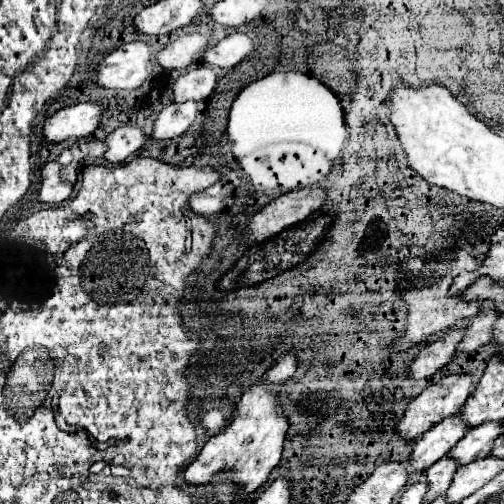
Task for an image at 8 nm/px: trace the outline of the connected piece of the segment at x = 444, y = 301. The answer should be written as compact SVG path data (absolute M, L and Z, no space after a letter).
M449 264L449 272L445 272L445 276L441 276L441 280L437 280L435 284L427 284L425 288L417 288L417 292L405 292L403 298L407 302L407 310L409 310L407 328L405 328L405 334L393 342L393 350L405 350L411 344L427 342L429 336L441 334L441 330L447 330L457 320L479 314L482 301L475 300L469 304L463 300L461 294L450 295L449 289L453 284L453 278L455 278L455 264Z

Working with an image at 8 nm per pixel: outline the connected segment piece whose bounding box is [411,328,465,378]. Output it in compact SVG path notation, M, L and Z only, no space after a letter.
M451 328L443 336L439 336L435 342L427 344L413 360L411 376L413 378L425 378L447 366L457 350L457 344L465 336L465 328Z

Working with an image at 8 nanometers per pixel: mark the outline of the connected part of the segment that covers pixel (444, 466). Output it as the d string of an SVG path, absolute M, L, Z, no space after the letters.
M443 456L441 460L437 460L431 468L427 468L427 484L429 484L429 492L425 494L425 502L435 500L437 496L443 496L449 488L449 484L453 482L453 472L457 472L459 464L457 460L453 460L453 456Z

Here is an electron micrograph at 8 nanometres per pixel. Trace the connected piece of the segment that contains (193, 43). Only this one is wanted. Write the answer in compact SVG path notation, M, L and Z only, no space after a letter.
M183 34L173 44L159 50L155 58L163 68L175 70L197 62L201 58L201 52L205 52L205 48L199 50L199 34Z

